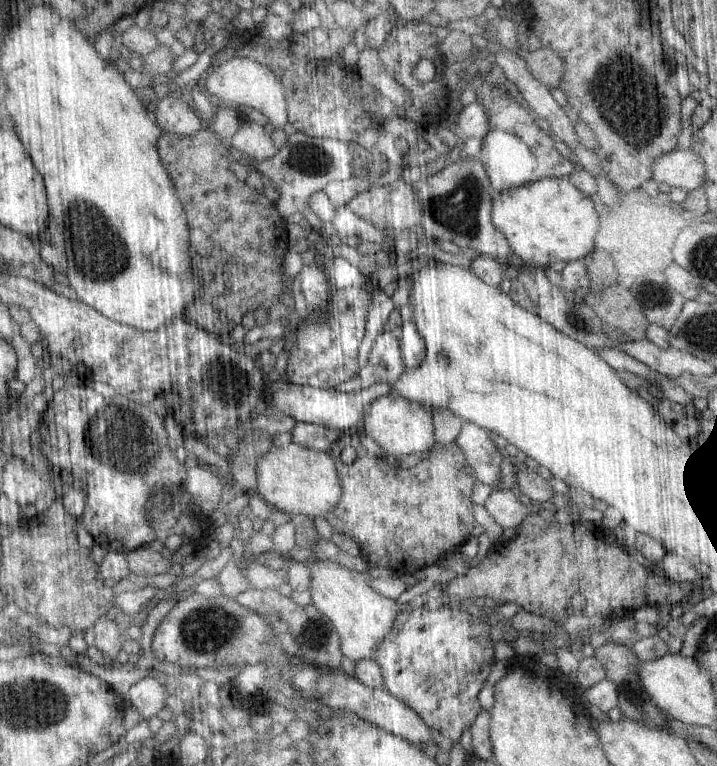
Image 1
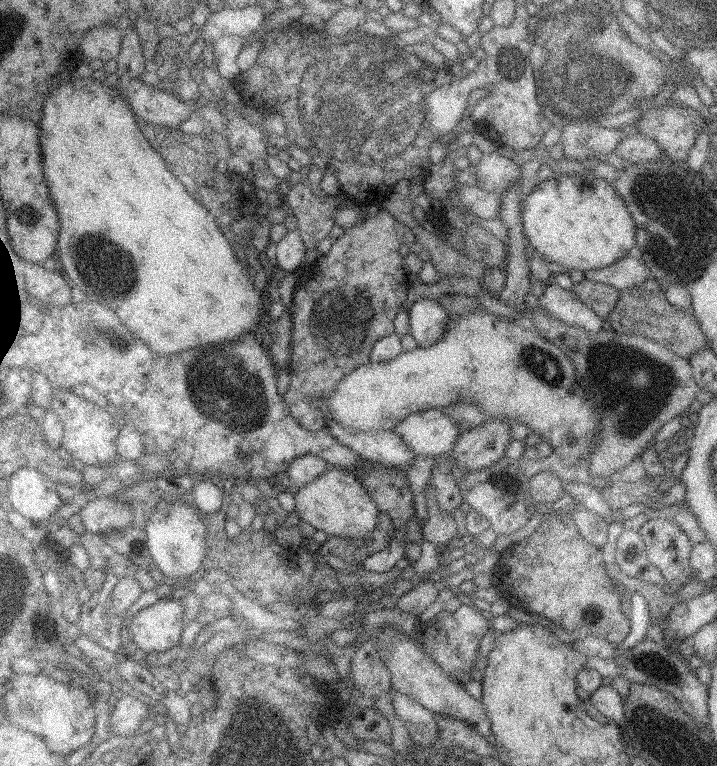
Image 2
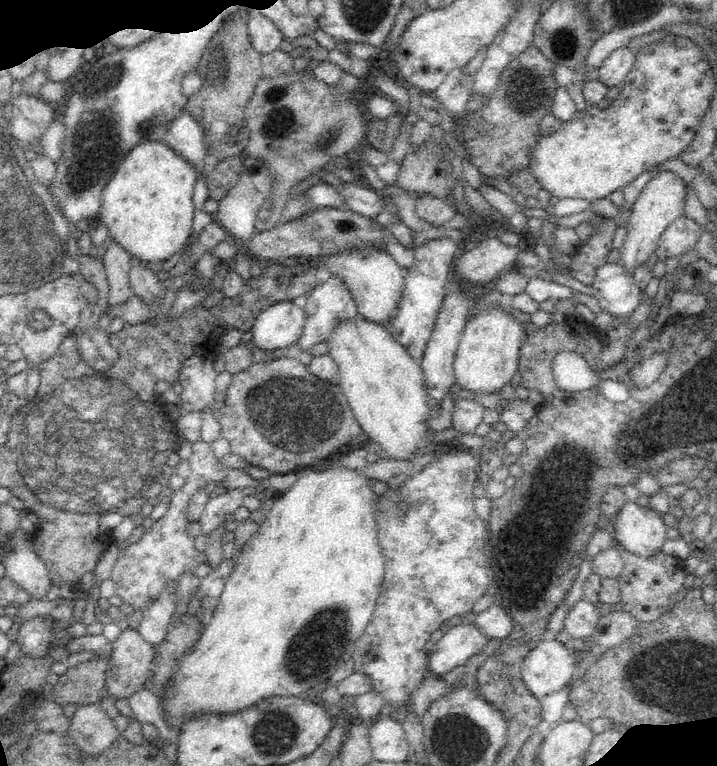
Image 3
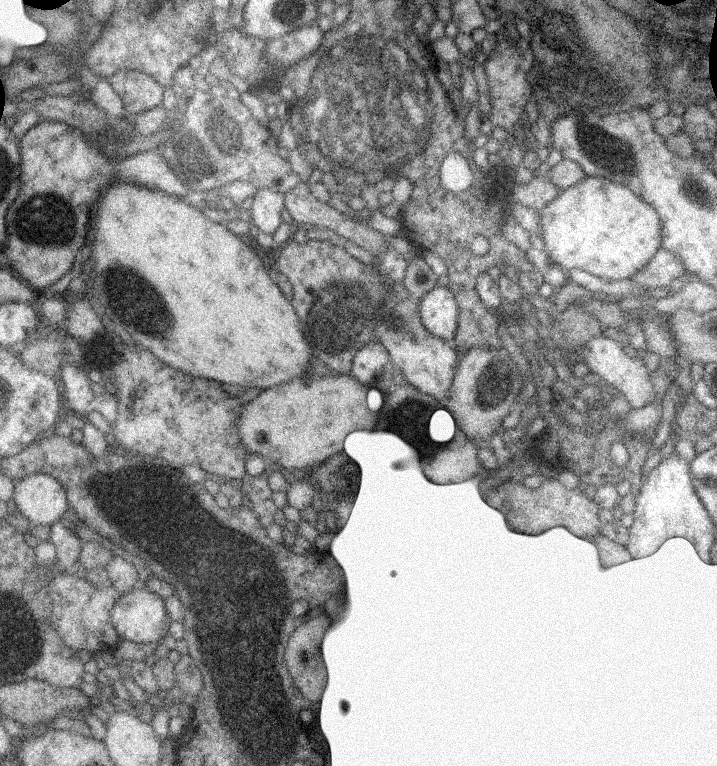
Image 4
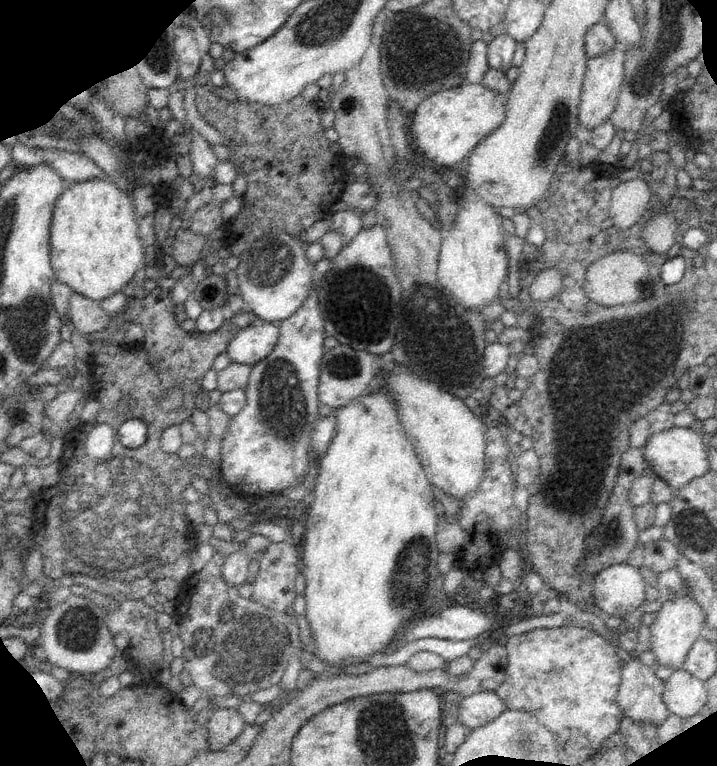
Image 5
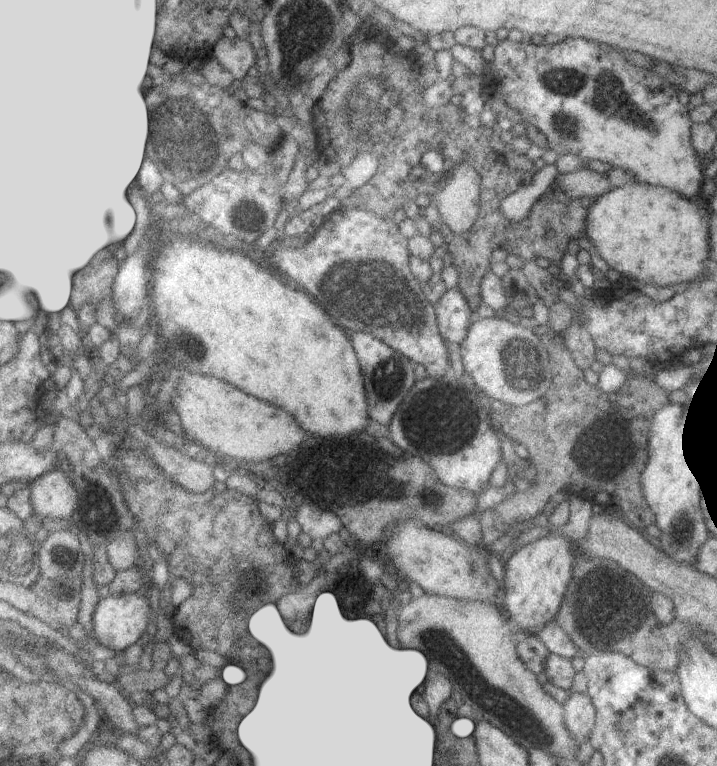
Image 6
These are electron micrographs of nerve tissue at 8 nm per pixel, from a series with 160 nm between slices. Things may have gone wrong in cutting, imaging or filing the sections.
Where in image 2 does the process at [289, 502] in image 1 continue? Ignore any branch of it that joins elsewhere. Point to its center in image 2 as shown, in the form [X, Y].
[335, 503]

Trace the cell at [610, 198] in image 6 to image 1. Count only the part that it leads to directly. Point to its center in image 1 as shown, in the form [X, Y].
[547, 222]

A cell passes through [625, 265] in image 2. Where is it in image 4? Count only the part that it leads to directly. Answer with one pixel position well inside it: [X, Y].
[659, 271]

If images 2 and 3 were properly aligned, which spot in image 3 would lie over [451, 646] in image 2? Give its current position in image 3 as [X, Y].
[592, 230]

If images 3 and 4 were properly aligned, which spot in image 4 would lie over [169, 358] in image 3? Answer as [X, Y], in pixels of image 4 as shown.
[428, 205]

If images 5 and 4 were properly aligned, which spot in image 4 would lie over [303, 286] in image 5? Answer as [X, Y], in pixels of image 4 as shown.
[470, 387]

